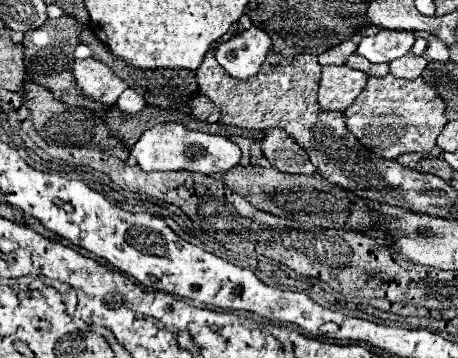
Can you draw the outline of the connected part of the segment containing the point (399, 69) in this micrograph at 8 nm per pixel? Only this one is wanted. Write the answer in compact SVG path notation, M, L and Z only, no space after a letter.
M410 54L410 56L402 56L398 60L394 60L390 64L390 74L396 76L396 78L418 78L422 74L422 70L426 68L428 64L428 58L424 56L416 56L416 54Z

